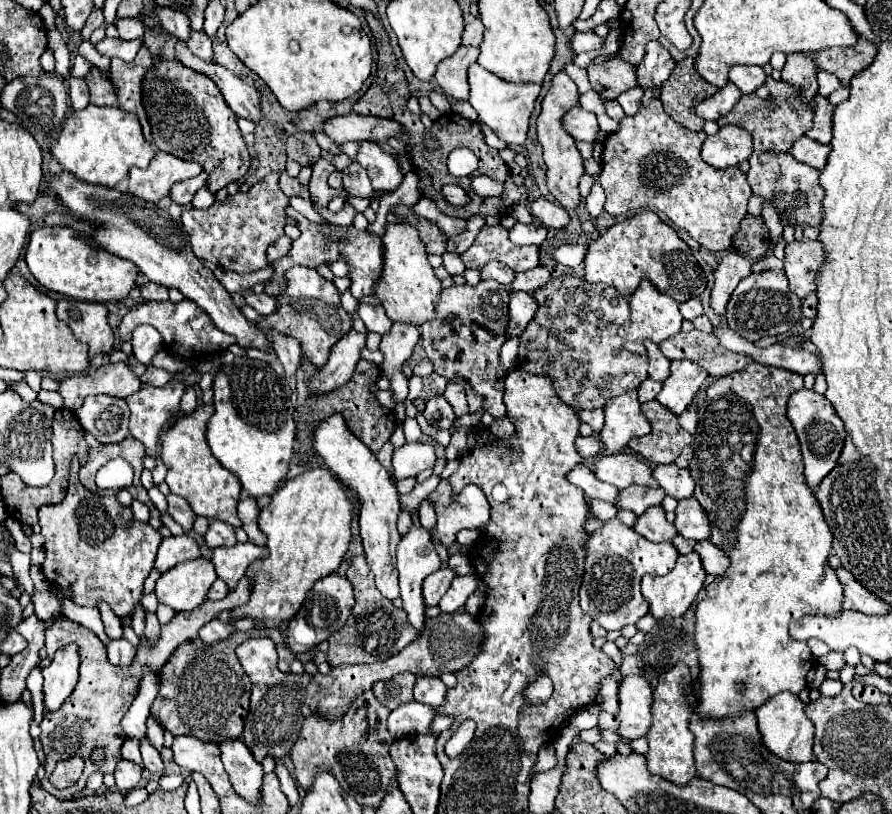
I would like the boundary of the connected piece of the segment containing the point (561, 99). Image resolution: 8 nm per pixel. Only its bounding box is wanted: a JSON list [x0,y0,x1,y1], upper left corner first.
[538,72,584,210]

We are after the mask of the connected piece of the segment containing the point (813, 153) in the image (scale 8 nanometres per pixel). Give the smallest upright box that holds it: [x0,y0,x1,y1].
[790,136,830,170]

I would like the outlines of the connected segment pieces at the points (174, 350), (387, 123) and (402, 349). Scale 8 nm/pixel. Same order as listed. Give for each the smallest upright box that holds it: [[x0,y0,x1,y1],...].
[[118,300,234,358],[324,114,402,144],[380,322,420,402]]

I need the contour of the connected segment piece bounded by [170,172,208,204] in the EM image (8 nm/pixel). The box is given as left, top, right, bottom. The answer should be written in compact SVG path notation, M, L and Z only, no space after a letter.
M200 172L198 176L194 176L194 178L186 180L186 182L176 182L172 186L172 190L170 190L172 202L176 202L176 204L190 204L194 194L206 184L206 178L208 178L208 174Z

